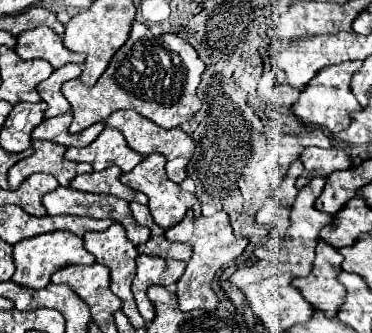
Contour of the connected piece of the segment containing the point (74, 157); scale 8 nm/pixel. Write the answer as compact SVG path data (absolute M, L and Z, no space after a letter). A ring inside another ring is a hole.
M104 127L104 131L96 137L96 141L92 141L88 147L70 147L66 149L64 155L68 161L76 161L76 163L90 163L94 167L94 171L102 171L106 167L120 167L124 173L132 171L140 161L140 153L132 151L128 147L128 143L124 141L124 135L118 129L112 127Z

